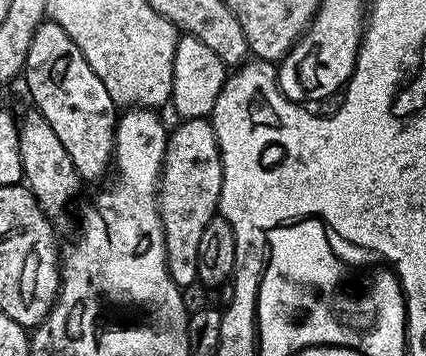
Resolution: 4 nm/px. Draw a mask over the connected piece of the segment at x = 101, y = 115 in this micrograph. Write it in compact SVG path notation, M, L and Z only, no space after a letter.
M49 18L37 26L29 56L21 73L27 79L27 92L43 120L53 126L61 146L73 158L73 166L84 181L99 180L108 175L115 155L115 122L117 105L105 90L105 82L93 74L93 66L85 62L85 54L77 50L77 42Z

